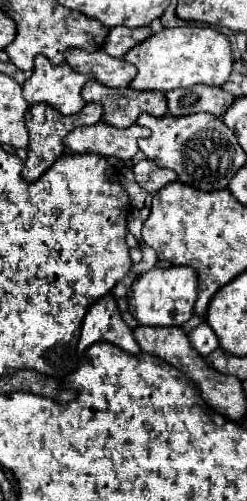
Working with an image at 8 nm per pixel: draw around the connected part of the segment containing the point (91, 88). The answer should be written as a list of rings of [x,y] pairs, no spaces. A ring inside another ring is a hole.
[[[89,81],[81,91],[85,101],[103,105],[103,121],[115,127],[131,127],[141,113],[149,113],[153,117],[167,115],[167,99],[165,93],[159,91],[131,91],[113,89],[99,81]]]

